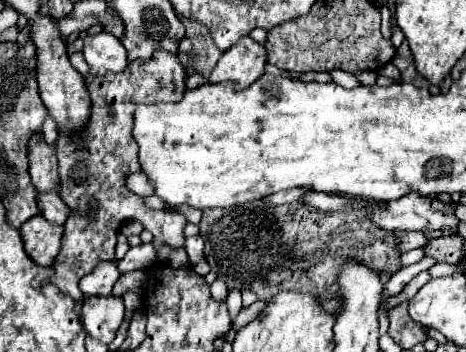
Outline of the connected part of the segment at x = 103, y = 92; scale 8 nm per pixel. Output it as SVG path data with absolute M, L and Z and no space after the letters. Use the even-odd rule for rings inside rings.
M158 51L150 61L132 61L122 73L106 73L102 77L86 77L86 85L92 99L92 115L88 129L82 137L58 137L58 163L60 163L60 197L66 201L68 207L74 209L74 213L68 217L64 225L64 237L62 237L62 249L58 257L54 259L54 277L50 283L54 283L62 293L70 295L74 301L80 301L82 291L78 287L78 281L94 269L98 261L112 259L114 247L116 247L116 233L122 227L124 221L130 217L142 217L142 225L152 233L156 253L160 245L168 243L172 247L184 247L184 225L188 223L184 215L180 215L176 209L154 210L148 209L142 203L142 197L128 191L124 185L124 179L132 171L140 171L138 161L138 145L132 139L132 115L136 103L162 103L162 101L180 101L182 93L186 89L184 85L186 73L180 65L178 57L168 51Z

